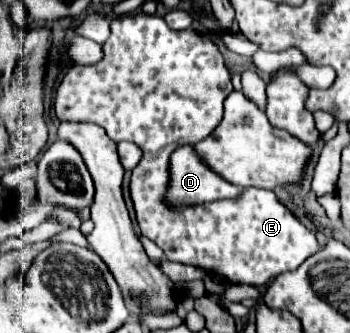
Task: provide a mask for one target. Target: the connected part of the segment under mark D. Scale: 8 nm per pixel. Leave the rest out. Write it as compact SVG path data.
M182 145L174 155L170 155L170 183L166 187L166 205L172 209L184 207L184 205L198 205L198 203L210 203L220 199L236 199L242 193L242 189L234 187L232 183L218 177L214 171L210 171L194 153L192 145Z

